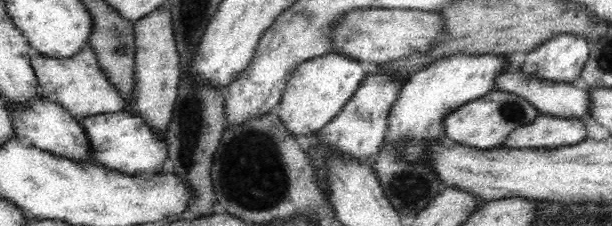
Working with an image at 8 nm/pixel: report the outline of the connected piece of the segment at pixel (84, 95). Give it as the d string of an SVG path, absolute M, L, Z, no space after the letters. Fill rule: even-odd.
M90 47L82 48L67 59L55 59L34 52L30 61L38 80L39 95L59 102L78 120L86 116L117 113L127 107L127 100L104 75L97 56Z

